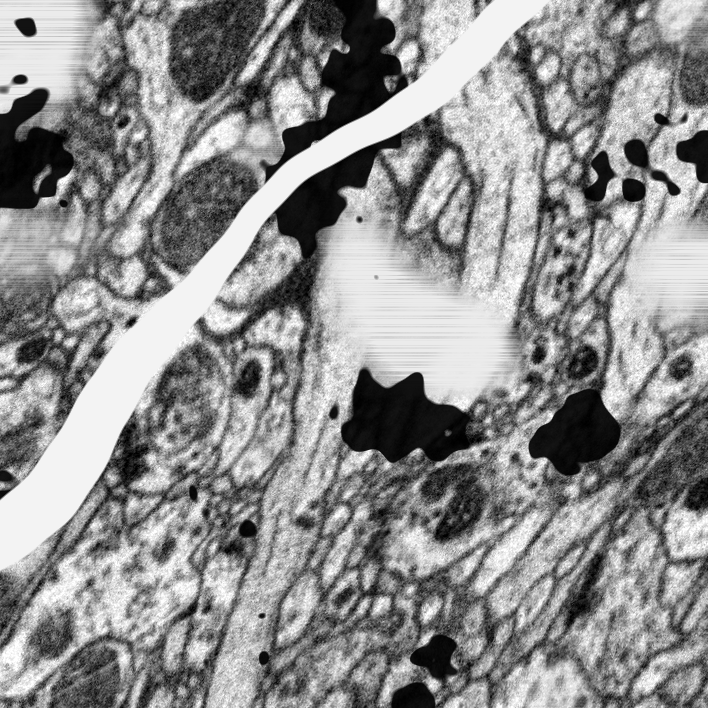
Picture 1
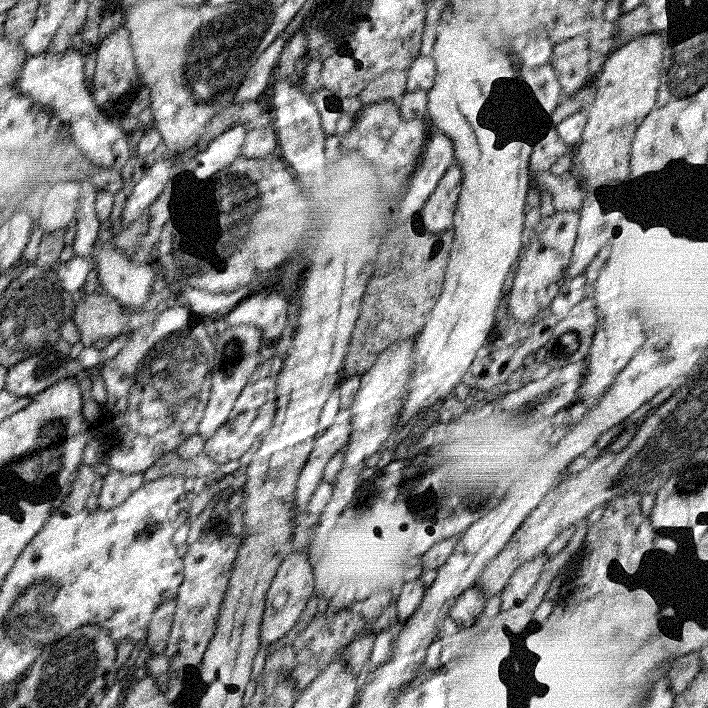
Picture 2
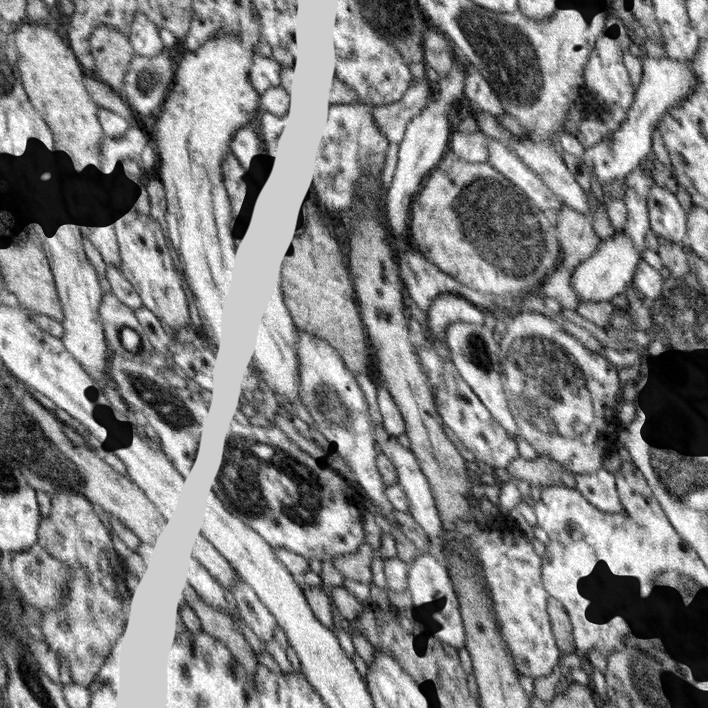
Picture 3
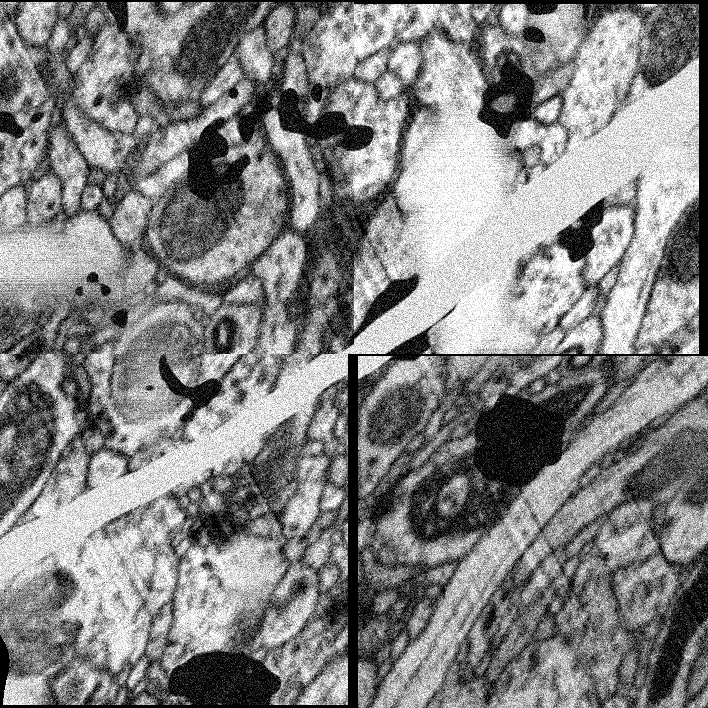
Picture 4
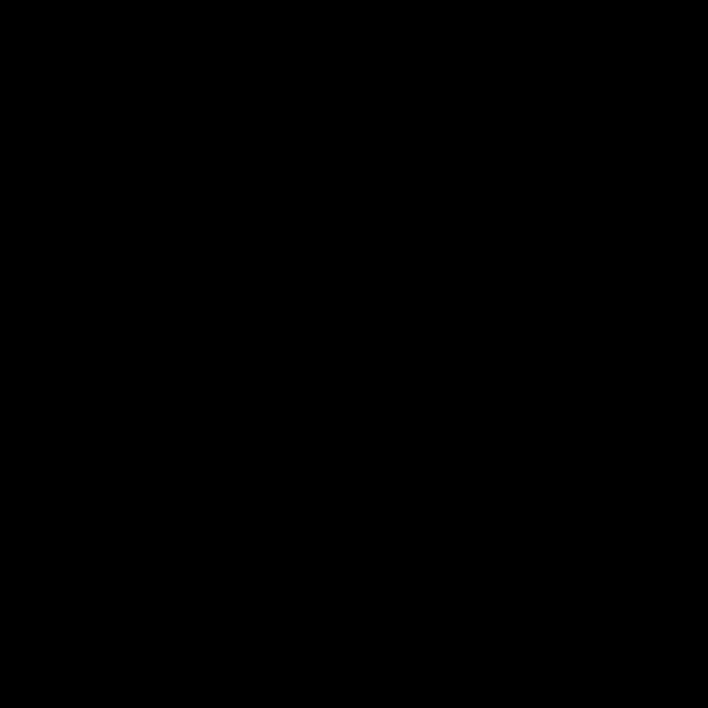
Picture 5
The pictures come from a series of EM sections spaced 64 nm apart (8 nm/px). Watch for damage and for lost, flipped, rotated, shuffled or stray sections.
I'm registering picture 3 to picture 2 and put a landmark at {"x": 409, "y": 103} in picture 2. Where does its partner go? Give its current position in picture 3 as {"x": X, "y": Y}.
{"x": 280, "y": 99}

